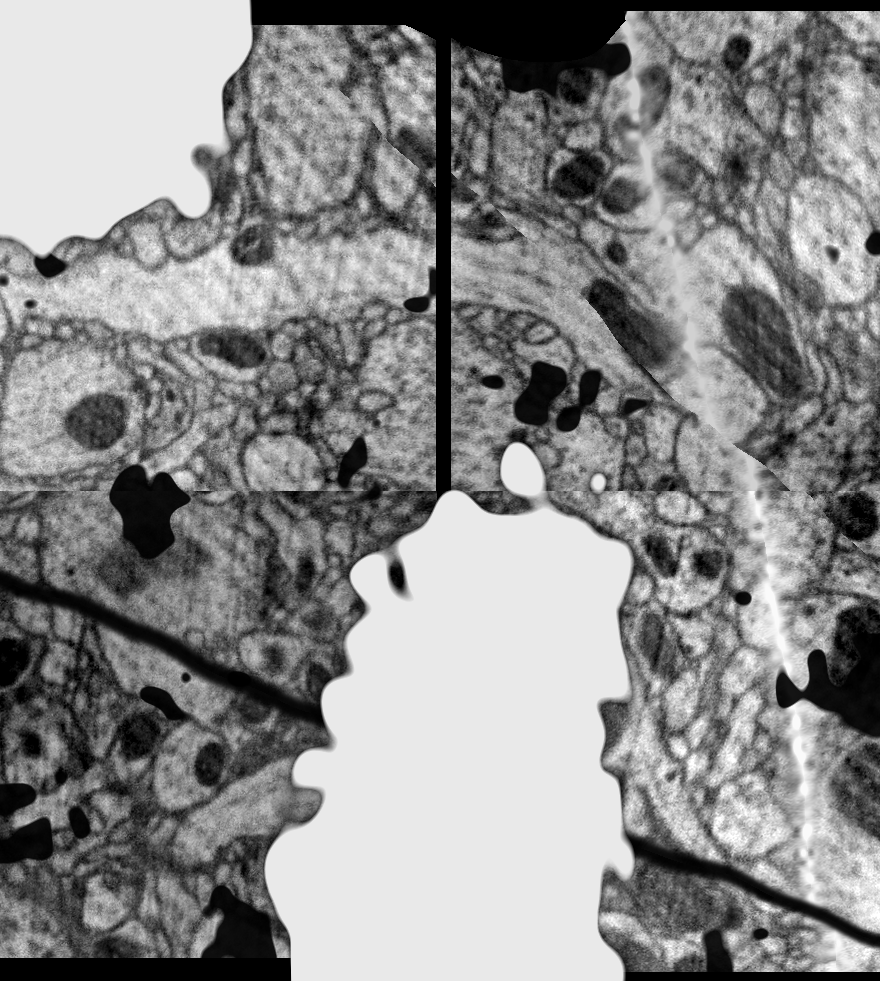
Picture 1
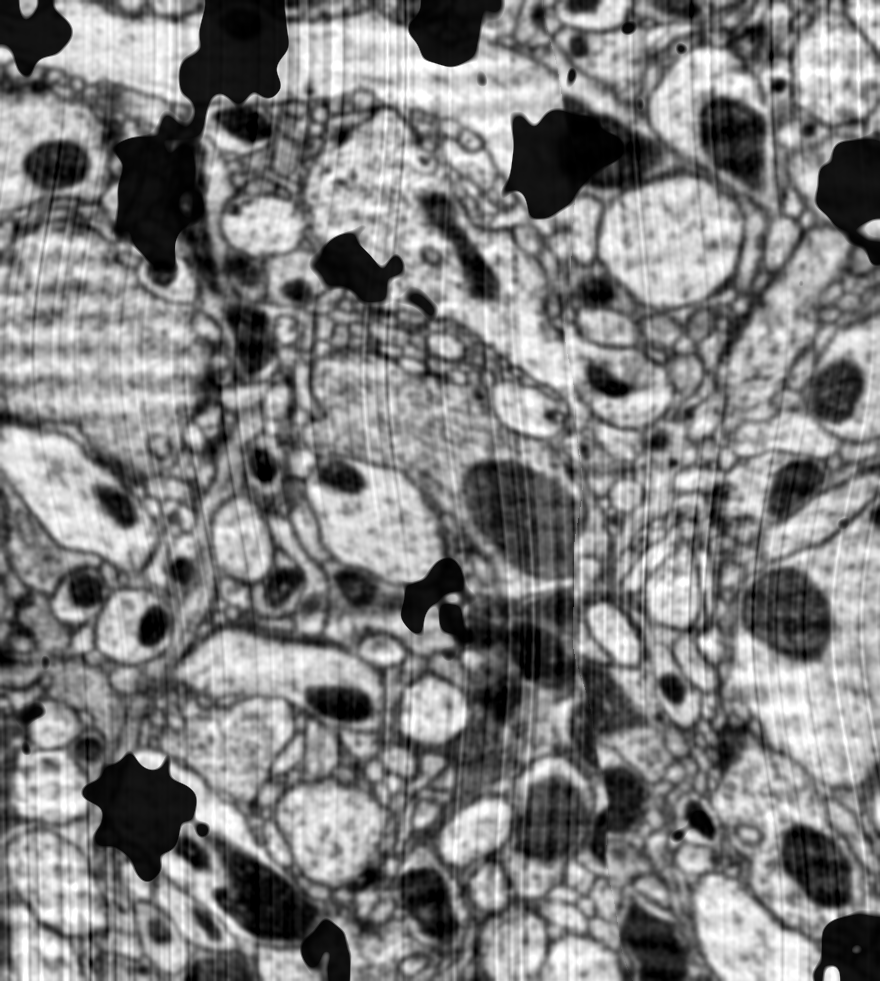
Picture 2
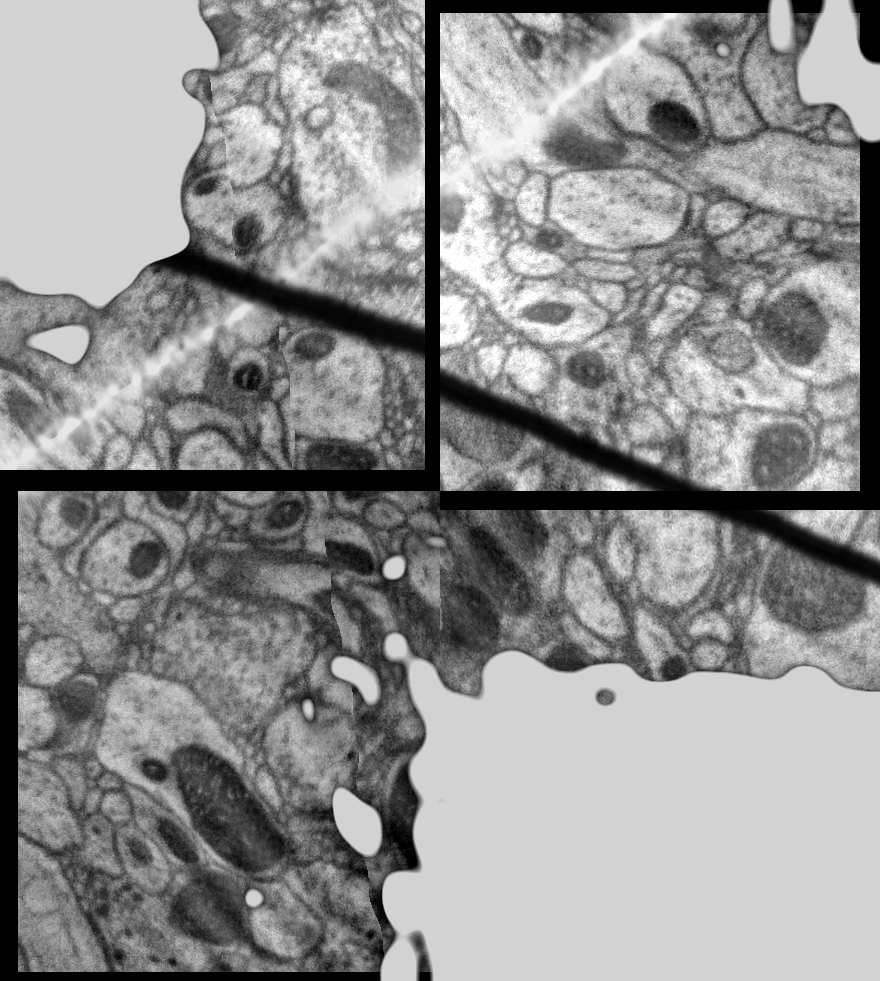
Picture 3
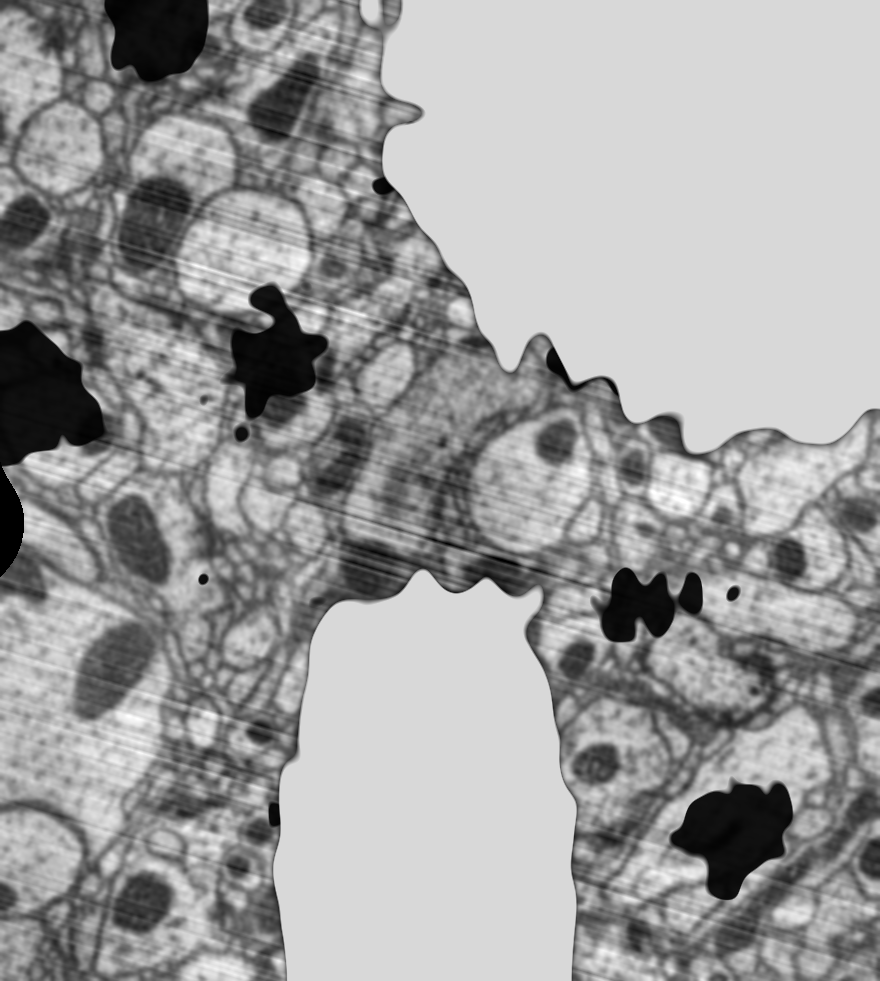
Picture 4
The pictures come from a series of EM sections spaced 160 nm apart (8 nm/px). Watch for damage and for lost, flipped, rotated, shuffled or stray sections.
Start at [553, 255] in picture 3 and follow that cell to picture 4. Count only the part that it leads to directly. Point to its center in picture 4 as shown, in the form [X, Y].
[309, 320]

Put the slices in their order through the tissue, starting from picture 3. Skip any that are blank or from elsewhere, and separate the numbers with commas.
3, 2, 1, 4

